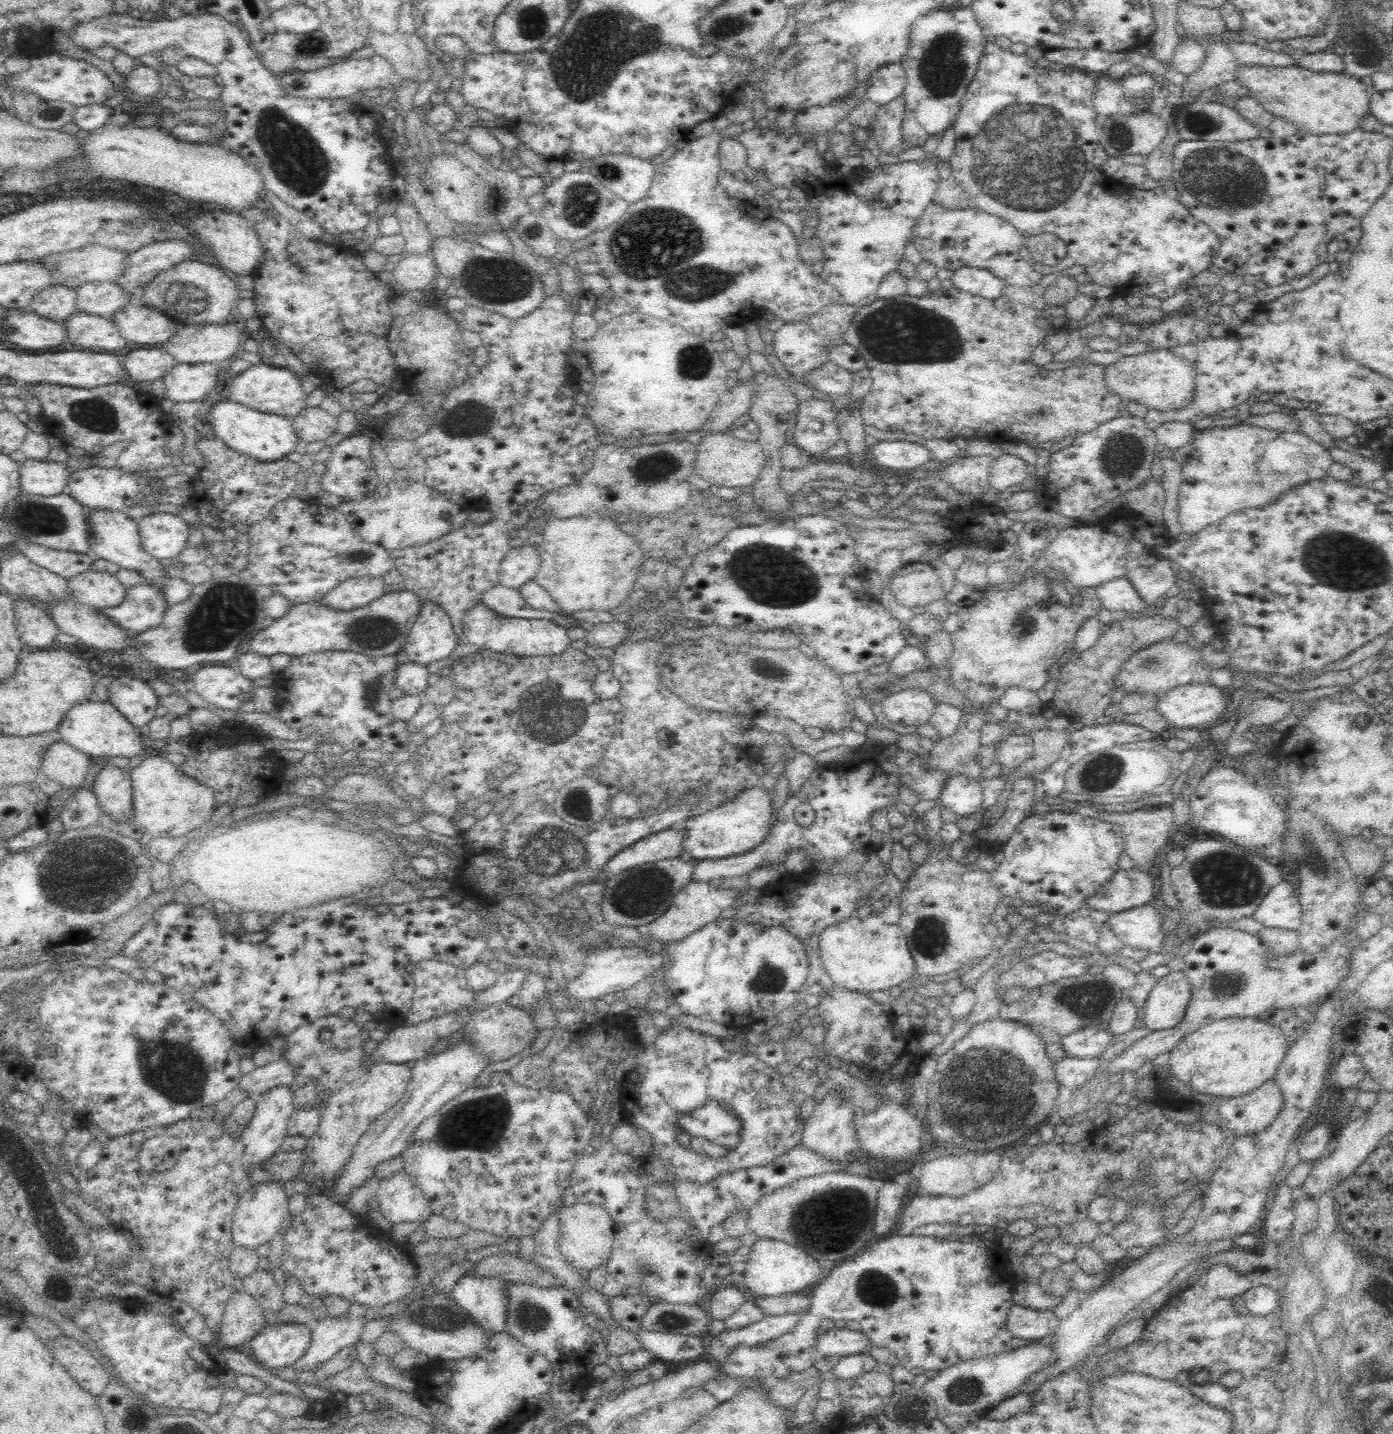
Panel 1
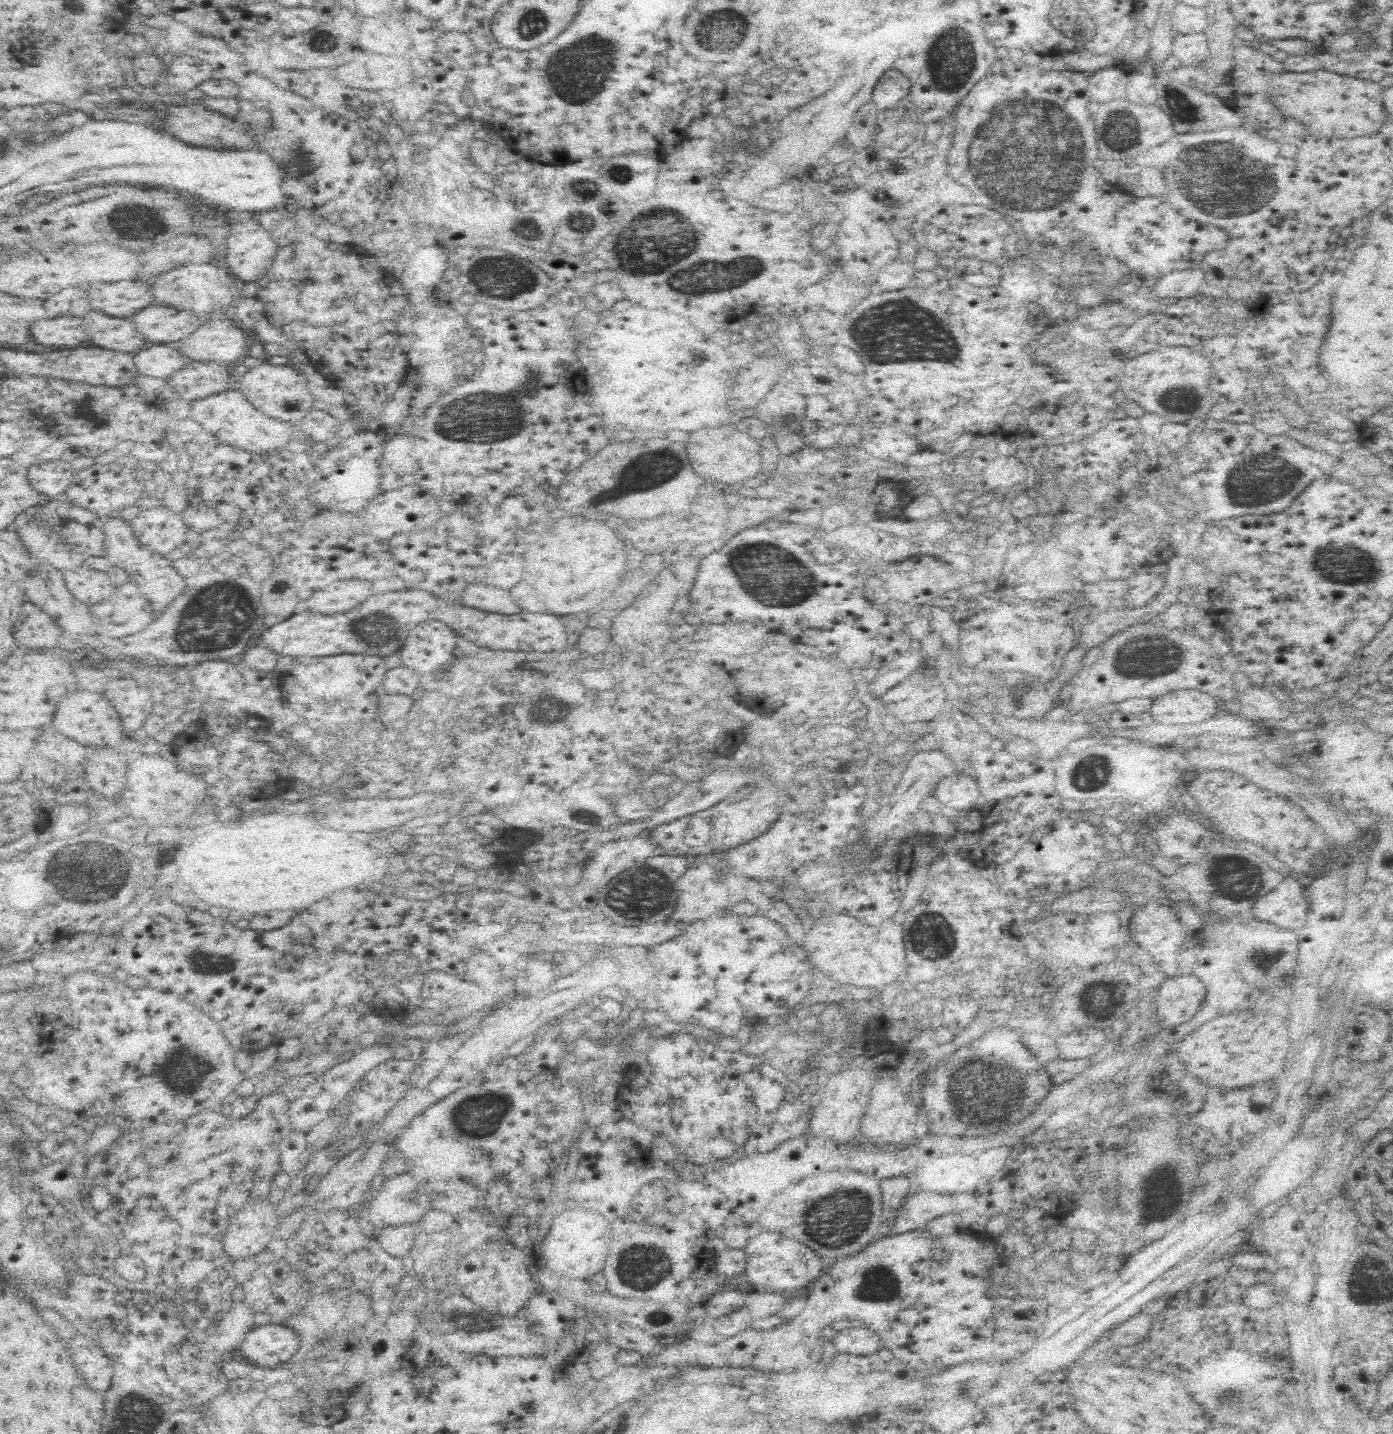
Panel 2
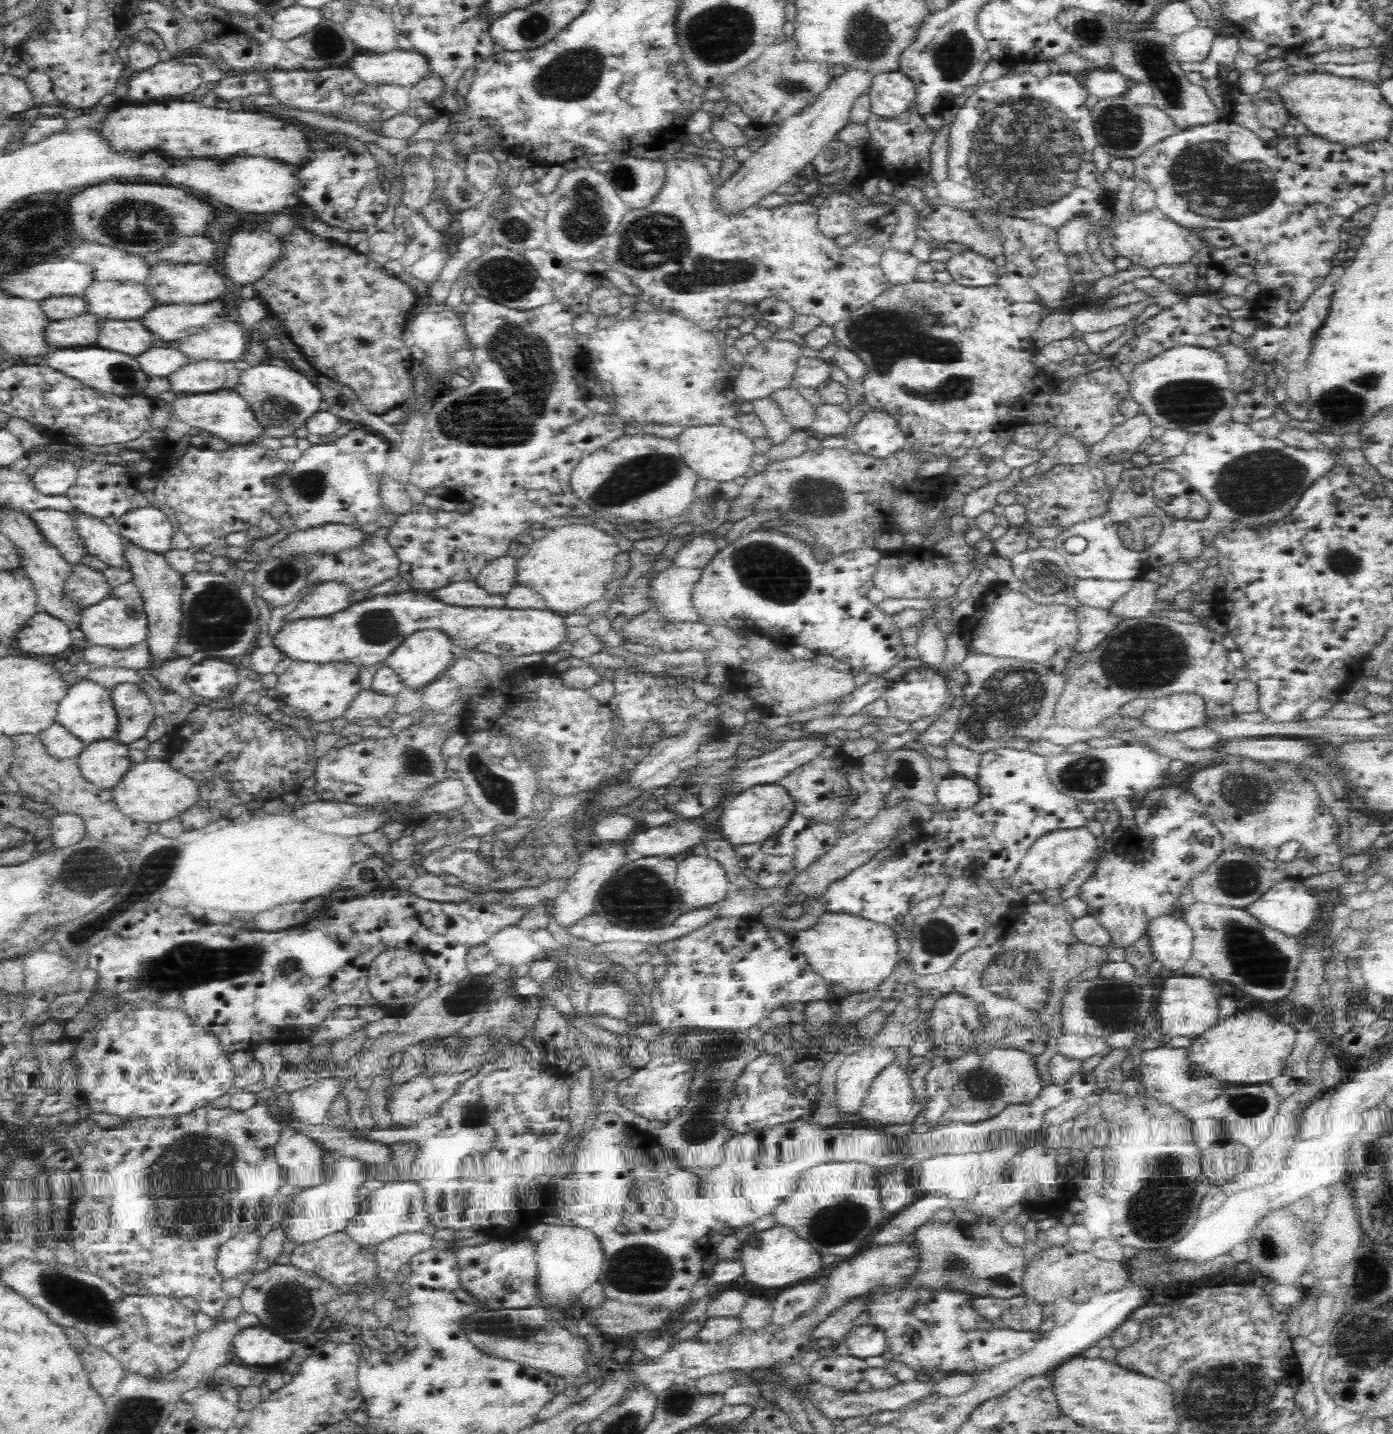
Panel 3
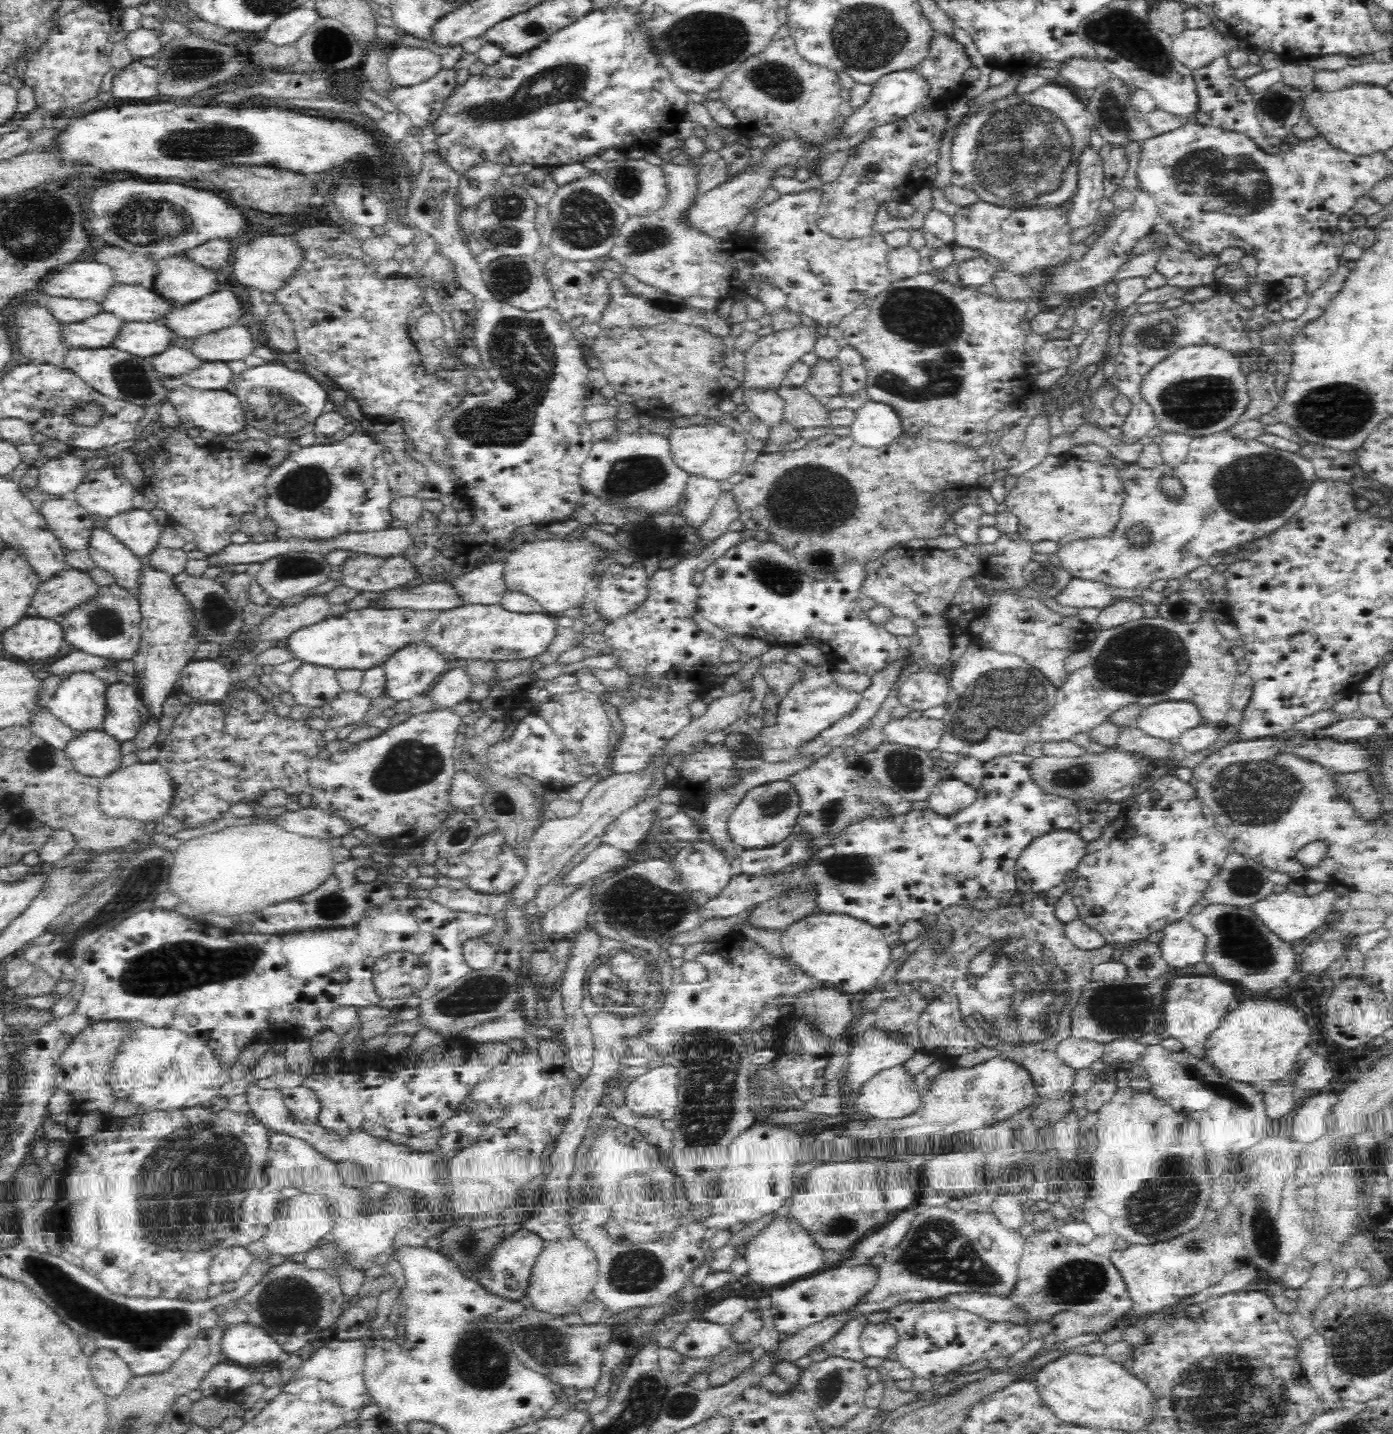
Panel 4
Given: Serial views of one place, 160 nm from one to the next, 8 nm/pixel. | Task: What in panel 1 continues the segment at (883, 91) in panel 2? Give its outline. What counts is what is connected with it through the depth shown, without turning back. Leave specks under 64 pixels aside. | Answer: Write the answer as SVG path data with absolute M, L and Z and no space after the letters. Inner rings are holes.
M899 62L877 68L867 80L865 96L879 105L903 96L907 76Z

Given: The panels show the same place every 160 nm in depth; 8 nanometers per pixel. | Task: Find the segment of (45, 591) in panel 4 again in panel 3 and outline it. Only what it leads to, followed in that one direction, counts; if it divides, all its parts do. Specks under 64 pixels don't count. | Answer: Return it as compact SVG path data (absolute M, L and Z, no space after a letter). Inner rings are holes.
M82 562L72 566L64 585L68 597L82 608L106 600L113 590L102 571L86 566Z

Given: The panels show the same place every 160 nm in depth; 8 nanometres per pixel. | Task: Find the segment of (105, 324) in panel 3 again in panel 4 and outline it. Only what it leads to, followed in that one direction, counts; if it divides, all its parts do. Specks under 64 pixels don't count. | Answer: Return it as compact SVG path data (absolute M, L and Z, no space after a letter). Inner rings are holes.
M160 321L126 322L118 330L110 346L132 356L149 358L164 352L176 341Z

